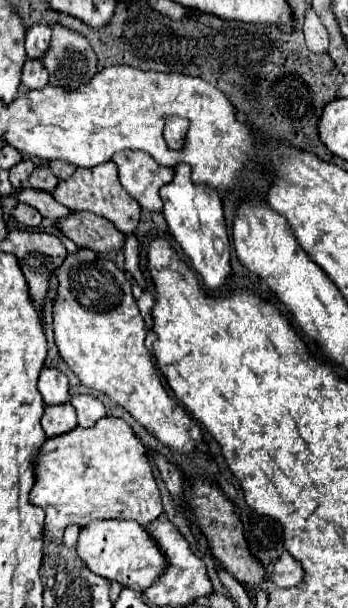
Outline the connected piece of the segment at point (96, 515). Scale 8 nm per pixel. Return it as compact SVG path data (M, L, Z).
M105 416L99 420L93 428L81 428L77 426L67 436L55 436L49 438L39 456L37 456L37 474L35 474L35 486L31 490L31 504L41 506L45 510L45 534L61 540L63 530L67 524L75 522L79 526L85 526L93 520L109 520L109 518L123 518L123 520L135 520L141 526L147 526L153 522L161 512L161 496L155 482L155 476L151 472L151 464L147 458L147 450L141 440L133 434L131 426L121 418Z

